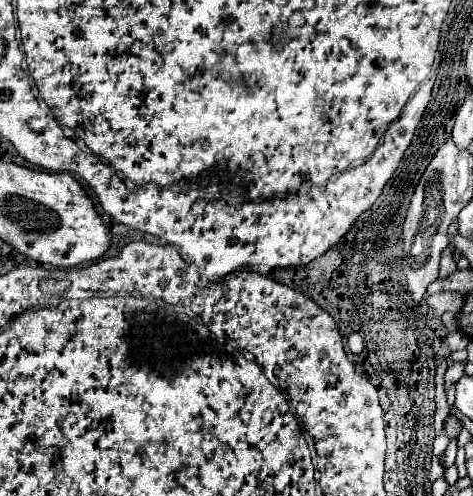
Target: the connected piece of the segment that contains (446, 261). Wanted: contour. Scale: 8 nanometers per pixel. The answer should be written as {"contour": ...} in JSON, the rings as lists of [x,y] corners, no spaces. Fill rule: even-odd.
{"contour":[[[447,247],[445,253],[443,253],[443,259],[441,259],[441,271],[439,271],[439,275],[441,275],[441,277],[447,277],[447,275],[453,273],[455,269],[457,269],[457,265],[455,265],[455,261],[453,261],[451,247]]]}

